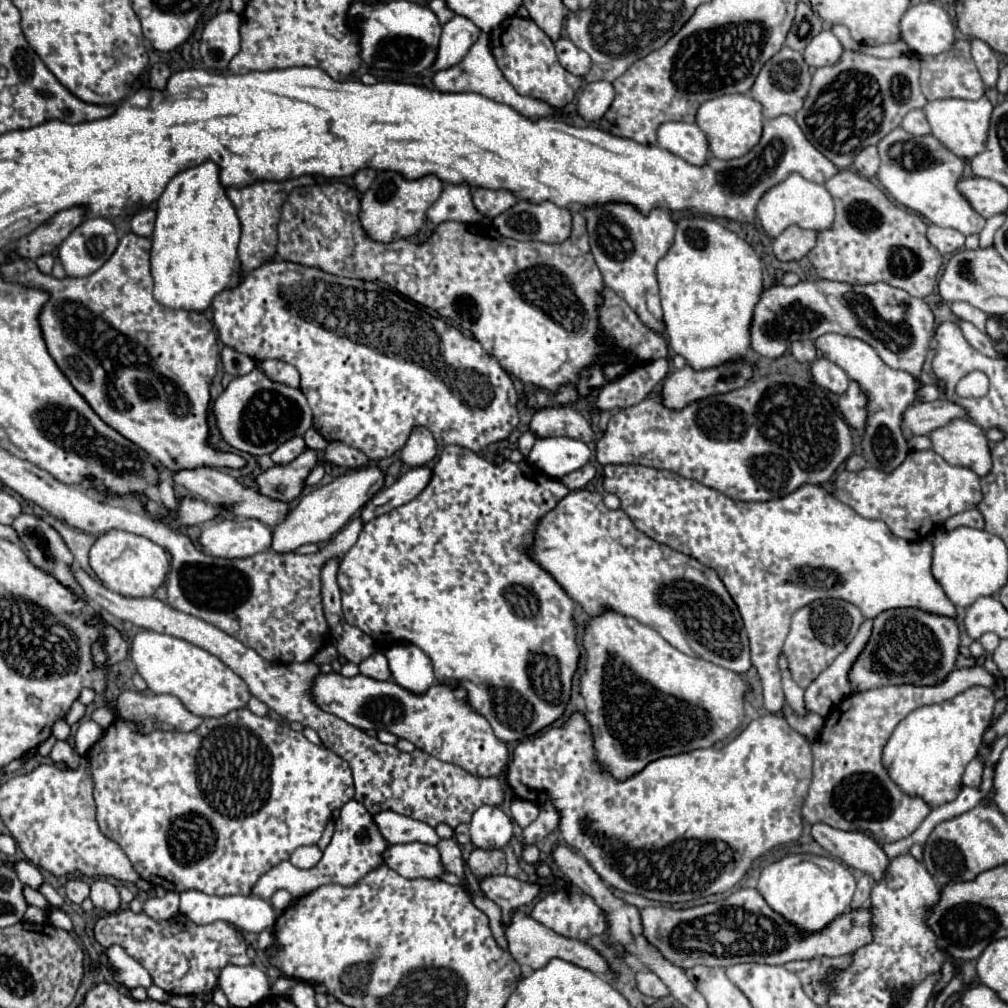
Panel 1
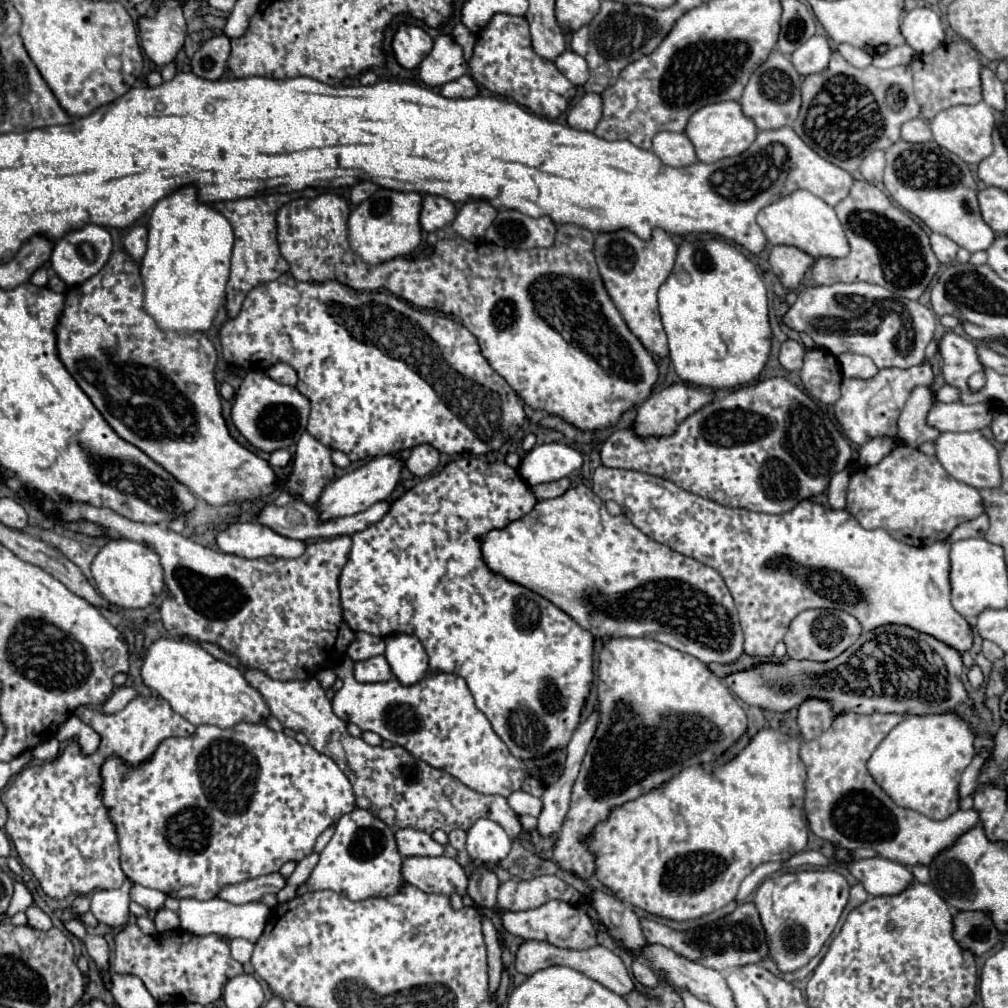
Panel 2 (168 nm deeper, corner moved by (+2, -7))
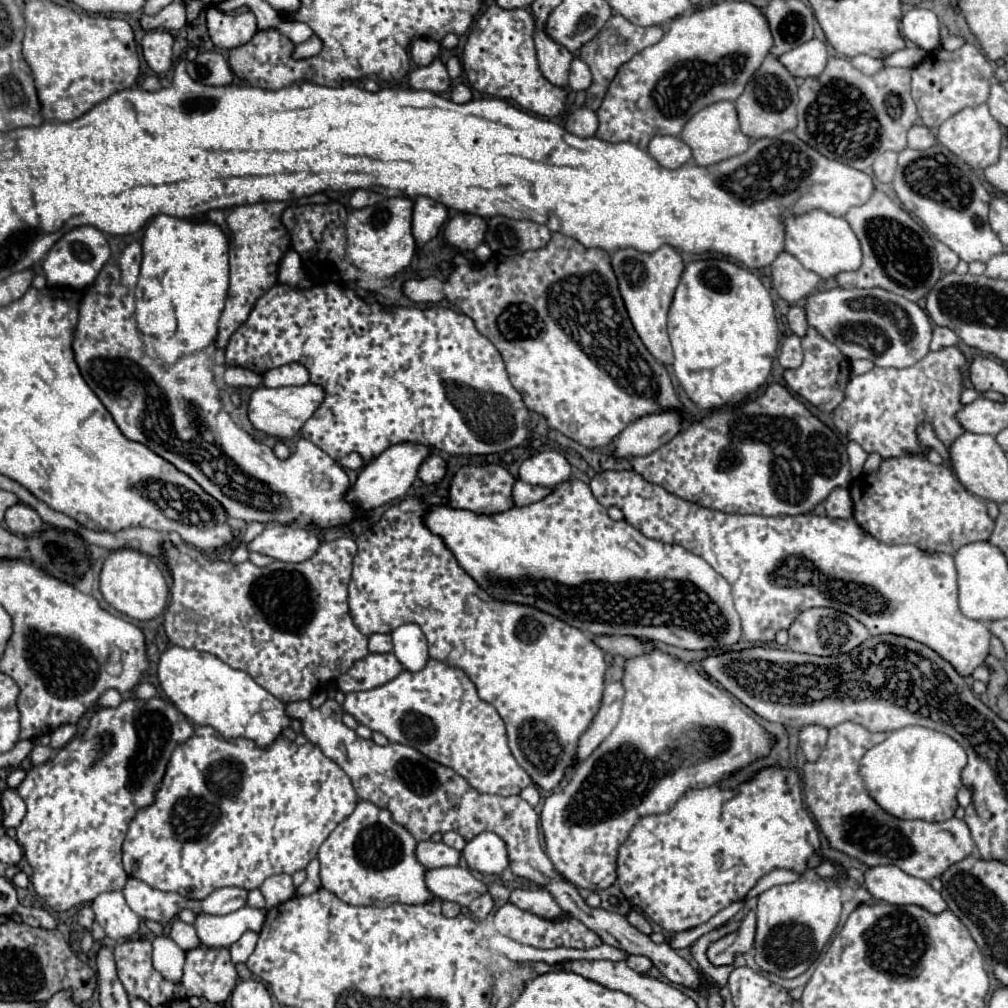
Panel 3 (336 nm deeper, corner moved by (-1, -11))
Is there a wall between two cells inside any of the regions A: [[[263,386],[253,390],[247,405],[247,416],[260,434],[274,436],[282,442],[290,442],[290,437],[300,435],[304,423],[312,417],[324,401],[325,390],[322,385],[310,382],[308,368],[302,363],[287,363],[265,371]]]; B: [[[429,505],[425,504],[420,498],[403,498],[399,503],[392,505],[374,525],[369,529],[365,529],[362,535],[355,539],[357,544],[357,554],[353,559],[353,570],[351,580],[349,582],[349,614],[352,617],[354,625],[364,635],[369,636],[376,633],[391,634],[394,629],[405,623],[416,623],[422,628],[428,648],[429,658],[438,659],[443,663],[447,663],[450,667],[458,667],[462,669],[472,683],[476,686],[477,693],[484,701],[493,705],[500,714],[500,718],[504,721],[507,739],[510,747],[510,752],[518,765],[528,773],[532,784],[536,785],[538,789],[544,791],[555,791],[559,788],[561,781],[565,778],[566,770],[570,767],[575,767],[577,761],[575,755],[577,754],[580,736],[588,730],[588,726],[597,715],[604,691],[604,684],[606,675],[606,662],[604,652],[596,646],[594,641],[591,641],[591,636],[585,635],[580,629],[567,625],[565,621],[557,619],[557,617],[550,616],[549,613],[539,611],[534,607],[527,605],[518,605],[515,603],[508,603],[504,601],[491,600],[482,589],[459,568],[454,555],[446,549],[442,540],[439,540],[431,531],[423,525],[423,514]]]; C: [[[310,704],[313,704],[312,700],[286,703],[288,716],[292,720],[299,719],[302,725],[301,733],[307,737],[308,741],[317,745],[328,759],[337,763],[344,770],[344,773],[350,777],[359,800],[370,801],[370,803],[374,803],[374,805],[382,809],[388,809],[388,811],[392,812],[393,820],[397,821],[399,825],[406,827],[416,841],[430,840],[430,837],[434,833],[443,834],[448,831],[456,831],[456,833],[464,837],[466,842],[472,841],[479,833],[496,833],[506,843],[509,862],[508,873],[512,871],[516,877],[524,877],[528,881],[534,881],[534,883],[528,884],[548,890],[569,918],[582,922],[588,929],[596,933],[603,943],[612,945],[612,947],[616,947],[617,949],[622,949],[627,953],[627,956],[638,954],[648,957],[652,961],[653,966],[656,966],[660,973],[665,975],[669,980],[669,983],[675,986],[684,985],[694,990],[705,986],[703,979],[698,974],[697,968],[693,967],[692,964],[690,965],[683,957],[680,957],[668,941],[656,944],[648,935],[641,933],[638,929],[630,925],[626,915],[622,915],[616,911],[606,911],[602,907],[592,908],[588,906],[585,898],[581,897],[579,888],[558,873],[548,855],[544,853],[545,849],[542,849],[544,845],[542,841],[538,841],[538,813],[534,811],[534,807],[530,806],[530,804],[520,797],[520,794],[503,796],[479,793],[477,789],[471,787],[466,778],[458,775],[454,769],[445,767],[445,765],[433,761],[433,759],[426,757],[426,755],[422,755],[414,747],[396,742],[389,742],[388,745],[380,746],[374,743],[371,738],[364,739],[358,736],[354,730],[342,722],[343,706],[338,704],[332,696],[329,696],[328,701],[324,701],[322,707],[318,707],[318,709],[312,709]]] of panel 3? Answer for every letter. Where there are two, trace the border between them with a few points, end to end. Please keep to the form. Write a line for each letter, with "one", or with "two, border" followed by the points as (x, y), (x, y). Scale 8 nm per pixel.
A: two, border (309, 382), (277, 387), (263, 386)
B: one
C: one

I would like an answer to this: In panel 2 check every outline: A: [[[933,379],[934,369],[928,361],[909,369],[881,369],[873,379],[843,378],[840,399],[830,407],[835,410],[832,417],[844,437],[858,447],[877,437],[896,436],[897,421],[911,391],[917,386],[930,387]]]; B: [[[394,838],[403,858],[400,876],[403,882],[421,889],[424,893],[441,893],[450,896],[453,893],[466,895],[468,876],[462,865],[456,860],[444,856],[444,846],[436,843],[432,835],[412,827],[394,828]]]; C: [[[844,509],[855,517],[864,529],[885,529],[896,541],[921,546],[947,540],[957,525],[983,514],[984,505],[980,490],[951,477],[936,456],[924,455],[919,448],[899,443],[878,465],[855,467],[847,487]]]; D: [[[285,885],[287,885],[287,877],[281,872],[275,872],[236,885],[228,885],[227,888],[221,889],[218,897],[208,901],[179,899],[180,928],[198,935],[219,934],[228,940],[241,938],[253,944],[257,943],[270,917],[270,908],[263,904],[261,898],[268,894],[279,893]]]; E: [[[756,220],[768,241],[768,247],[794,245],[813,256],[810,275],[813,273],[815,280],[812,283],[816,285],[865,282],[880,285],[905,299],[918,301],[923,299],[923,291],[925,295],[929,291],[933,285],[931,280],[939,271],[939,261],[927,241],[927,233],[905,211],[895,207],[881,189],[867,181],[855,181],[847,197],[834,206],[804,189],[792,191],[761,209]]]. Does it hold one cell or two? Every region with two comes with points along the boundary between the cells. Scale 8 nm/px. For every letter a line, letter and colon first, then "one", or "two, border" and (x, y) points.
A: one
B: two, border (443, 855), (412, 855), (403, 858)
C: one
D: two, border (216, 897), (235, 904), (255, 900), (260, 901)
E: two, border (834, 206), (834, 213), (847, 241), (847, 253), (842, 257), (820, 255), (814, 258)

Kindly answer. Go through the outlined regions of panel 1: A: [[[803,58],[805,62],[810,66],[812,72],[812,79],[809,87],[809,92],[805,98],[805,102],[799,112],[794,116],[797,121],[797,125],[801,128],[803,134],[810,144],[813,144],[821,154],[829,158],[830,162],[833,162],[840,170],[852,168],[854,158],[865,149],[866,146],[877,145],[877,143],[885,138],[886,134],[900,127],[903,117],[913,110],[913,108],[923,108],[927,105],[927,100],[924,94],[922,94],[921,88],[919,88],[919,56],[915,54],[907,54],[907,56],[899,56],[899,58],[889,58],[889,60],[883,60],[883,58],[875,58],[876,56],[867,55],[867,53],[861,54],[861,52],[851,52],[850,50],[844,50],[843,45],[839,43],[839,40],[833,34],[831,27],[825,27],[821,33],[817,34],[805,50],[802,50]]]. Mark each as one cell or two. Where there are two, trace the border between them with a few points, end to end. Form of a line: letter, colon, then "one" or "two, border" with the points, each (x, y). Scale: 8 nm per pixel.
A: two, border (844, 50), (836, 62), (822, 65), (812, 70)

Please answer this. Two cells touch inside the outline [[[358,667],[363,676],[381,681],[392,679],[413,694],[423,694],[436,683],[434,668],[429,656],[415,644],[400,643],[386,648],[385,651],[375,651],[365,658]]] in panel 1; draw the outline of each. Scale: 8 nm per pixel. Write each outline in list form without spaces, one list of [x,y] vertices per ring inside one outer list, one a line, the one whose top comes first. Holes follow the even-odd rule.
[[[400,643],[386,648],[384,653],[392,680],[409,692],[423,694],[436,683],[431,660],[419,646]]]
[[[378,650],[370,654],[358,667],[360,674],[368,676],[368,678],[374,678],[374,680],[381,681],[392,679],[391,669],[389,669],[384,651]]]

